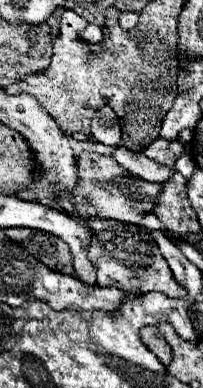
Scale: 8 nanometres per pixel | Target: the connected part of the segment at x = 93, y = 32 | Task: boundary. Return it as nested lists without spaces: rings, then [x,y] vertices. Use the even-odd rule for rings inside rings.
[[[88,25],[84,30],[82,37],[85,41],[96,44],[100,42],[103,38],[103,32],[100,27],[96,27],[96,25]]]

